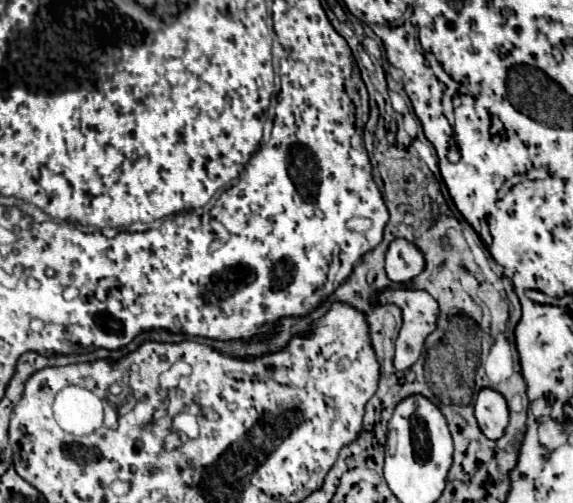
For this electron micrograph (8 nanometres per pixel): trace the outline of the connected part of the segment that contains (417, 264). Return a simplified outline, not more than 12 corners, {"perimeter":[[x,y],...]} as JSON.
{"perimeter":[[396,239],[386,253],[386,273],[408,283],[424,269],[422,253]]}

